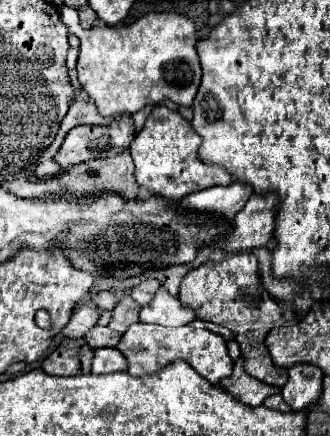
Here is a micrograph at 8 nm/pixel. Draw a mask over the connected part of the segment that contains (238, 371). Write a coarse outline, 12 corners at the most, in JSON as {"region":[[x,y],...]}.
{"region":[[242,357],[220,387],[250,407],[280,391],[250,377]]}

